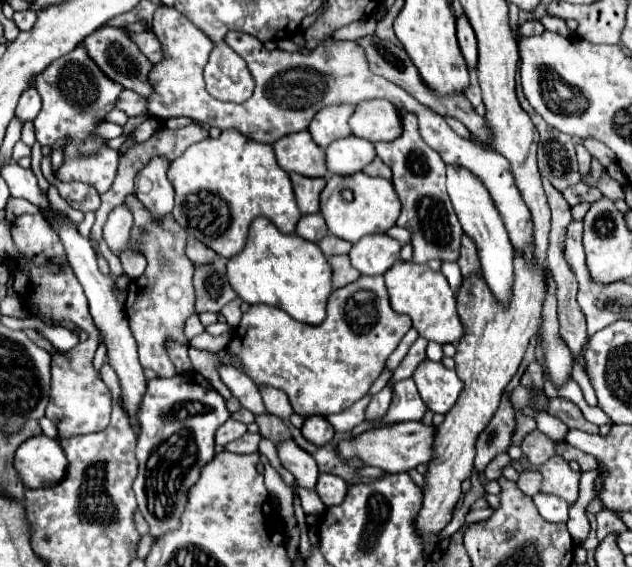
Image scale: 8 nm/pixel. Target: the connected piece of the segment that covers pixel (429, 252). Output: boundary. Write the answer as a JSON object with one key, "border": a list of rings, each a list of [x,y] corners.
{"border":[[[407,113],[403,117],[403,133],[391,143],[375,143],[377,157],[391,167],[393,187],[401,199],[401,215],[397,219],[399,227],[405,227],[411,233],[413,245],[413,263],[427,263],[431,259],[439,261],[457,261],[461,247],[461,223],[453,211],[451,199],[445,191],[445,163],[441,155],[427,147],[419,135],[417,115]]]}

